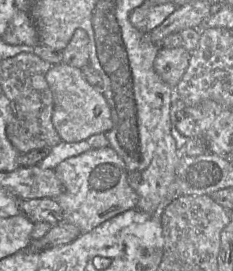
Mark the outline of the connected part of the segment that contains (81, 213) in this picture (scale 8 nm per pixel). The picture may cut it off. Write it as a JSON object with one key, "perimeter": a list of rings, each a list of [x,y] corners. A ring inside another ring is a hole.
{"perimeter":[[[109,146],[66,159],[54,172],[63,185],[63,192],[54,198],[62,209],[62,223],[77,226],[81,234],[137,206],[139,198],[128,183],[126,166]]]}

